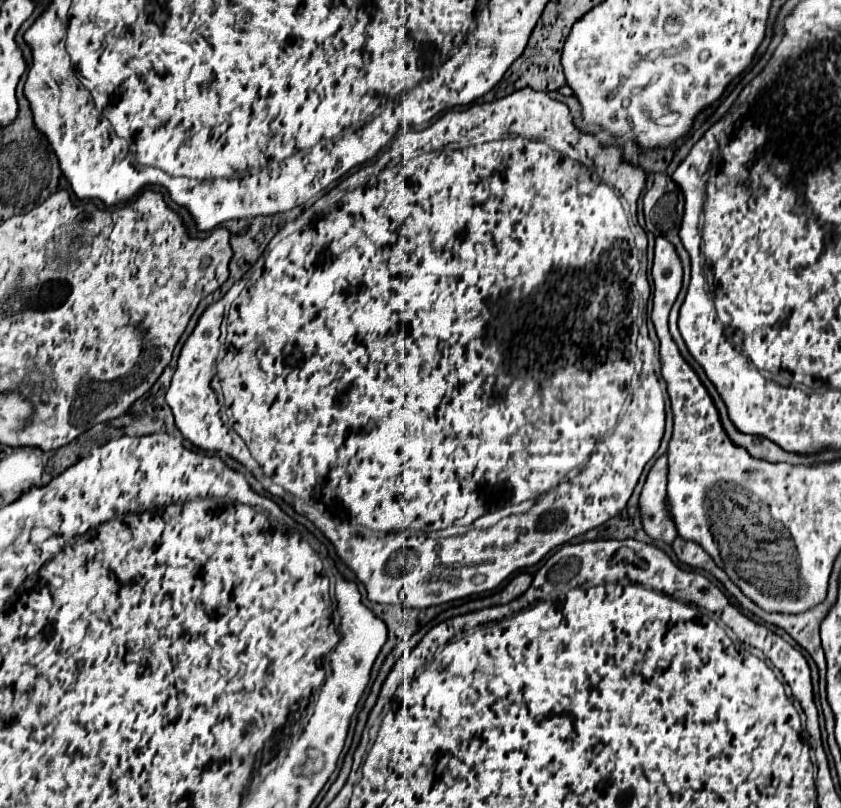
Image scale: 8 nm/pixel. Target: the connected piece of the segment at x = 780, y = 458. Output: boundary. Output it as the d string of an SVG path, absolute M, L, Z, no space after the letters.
M716 396L714 400L716 408L718 408L718 414L722 418L722 428L726 430L730 442L734 442L736 446L742 446L744 450L748 450L748 454L752 458L766 458L768 462L786 462L786 464L792 464L792 460L798 460L794 454L788 454L784 452L780 446L776 446L774 442L762 438L762 436L748 436L748 434L742 434L734 428L734 424L728 420L728 414L726 414L726 406L724 402L720 402L720 396Z

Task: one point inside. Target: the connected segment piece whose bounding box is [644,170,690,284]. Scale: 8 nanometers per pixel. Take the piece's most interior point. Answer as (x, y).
(663, 204)

